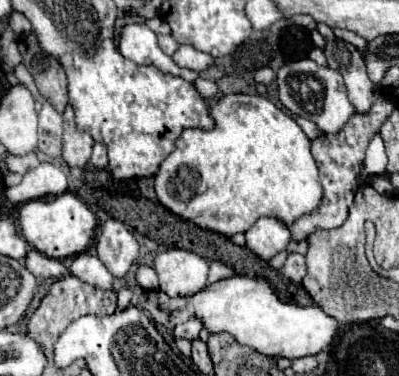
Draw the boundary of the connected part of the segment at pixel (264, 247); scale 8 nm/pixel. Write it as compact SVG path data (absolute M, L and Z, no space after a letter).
M260 218L246 232L246 248L260 260L270 260L278 252L286 250L290 242L290 230L276 218Z

